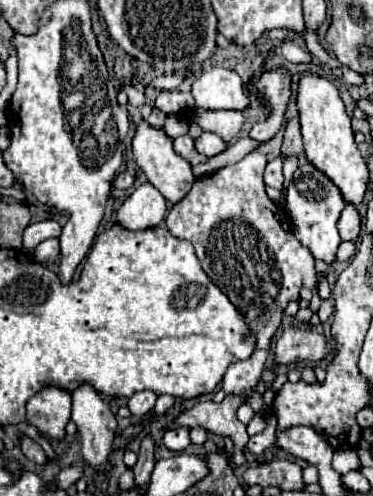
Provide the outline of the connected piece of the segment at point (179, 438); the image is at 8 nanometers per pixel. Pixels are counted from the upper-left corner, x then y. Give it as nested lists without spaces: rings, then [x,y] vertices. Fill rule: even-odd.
[[[169,428],[165,432],[165,446],[173,452],[181,452],[191,444],[189,428]]]

